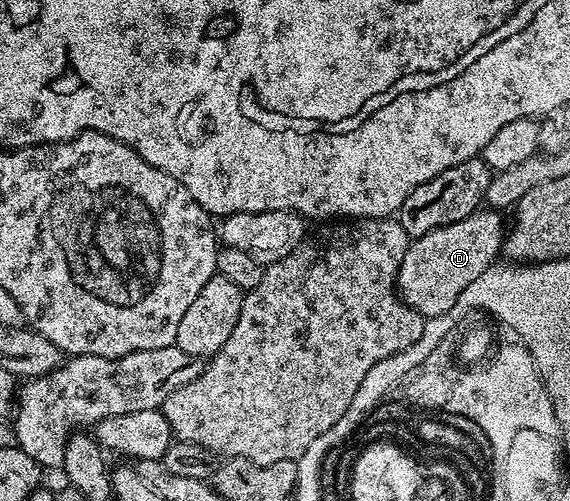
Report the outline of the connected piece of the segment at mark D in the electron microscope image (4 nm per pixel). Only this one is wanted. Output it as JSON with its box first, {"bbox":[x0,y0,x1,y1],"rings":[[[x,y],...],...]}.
{"bbox":[396,209,506,317],"rings":[[[496,209],[473,211],[470,217],[454,221],[454,225],[439,227],[411,240],[396,278],[396,289],[404,304],[425,317],[444,315],[446,309],[459,304],[462,289],[486,273],[501,256],[506,219],[500,215],[503,214]]]}

